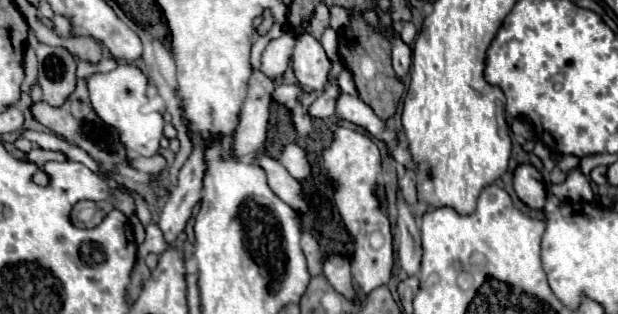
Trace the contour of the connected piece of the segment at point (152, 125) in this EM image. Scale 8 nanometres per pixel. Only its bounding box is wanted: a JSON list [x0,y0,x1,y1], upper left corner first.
[88,64,162,156]

